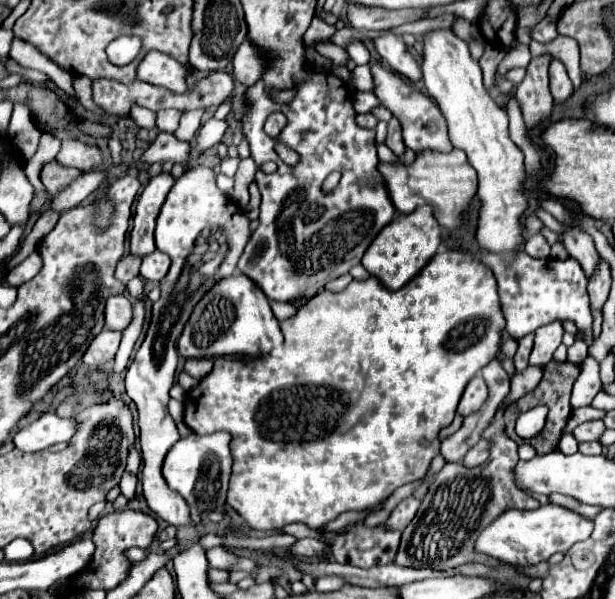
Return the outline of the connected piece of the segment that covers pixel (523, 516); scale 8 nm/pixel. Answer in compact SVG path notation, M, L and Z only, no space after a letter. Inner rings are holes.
M547 503L533 511L505 511L499 519L495 519L495 523L491 523L491 527L487 527L487 531L483 531L483 535L479 535L475 549L511 565L535 565L539 561L547 561L553 553L565 553L577 541L585 541L591 531L591 519L561 505Z

